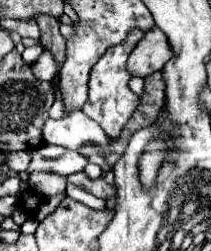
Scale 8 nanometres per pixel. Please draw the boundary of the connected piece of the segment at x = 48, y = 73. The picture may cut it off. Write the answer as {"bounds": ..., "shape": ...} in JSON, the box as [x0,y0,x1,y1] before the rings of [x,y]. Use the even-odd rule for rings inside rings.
{"bounds":[31,51,59,81],"shape":[[[43,51],[31,67],[33,67],[33,75],[39,77],[39,81],[51,81],[59,71],[59,67],[55,65],[55,59],[51,59],[51,53],[47,51]]]}

